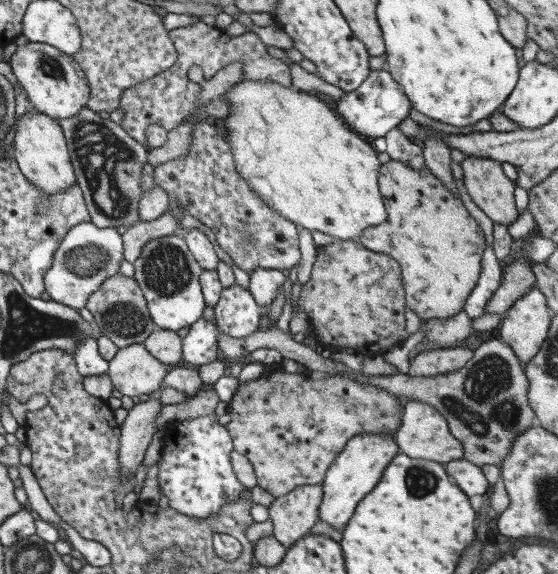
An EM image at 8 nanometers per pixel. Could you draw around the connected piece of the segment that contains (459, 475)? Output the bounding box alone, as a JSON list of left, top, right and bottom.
[444,459,491,496]

